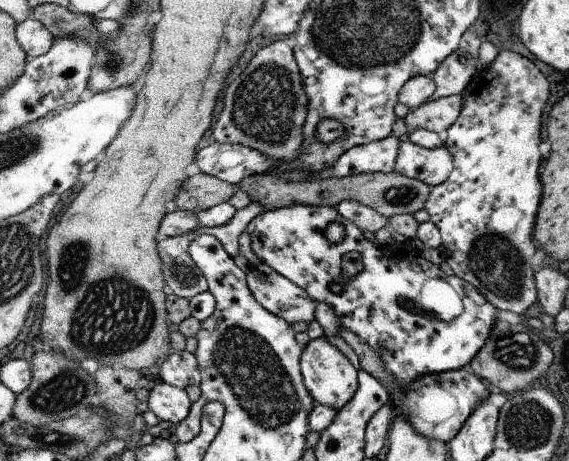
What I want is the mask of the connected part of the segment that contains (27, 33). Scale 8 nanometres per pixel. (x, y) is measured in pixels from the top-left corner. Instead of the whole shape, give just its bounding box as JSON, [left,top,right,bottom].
[16,16,53,58]

